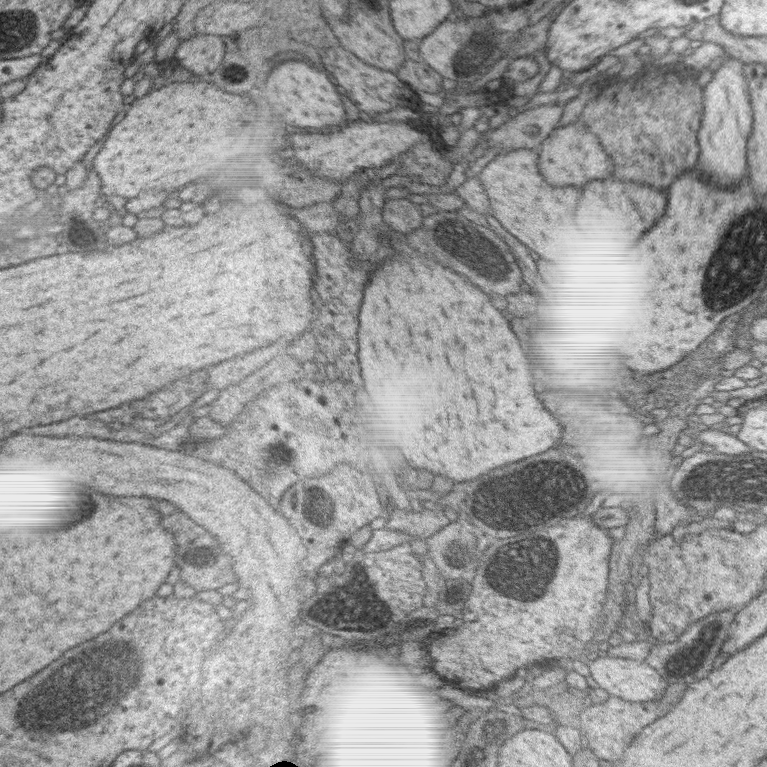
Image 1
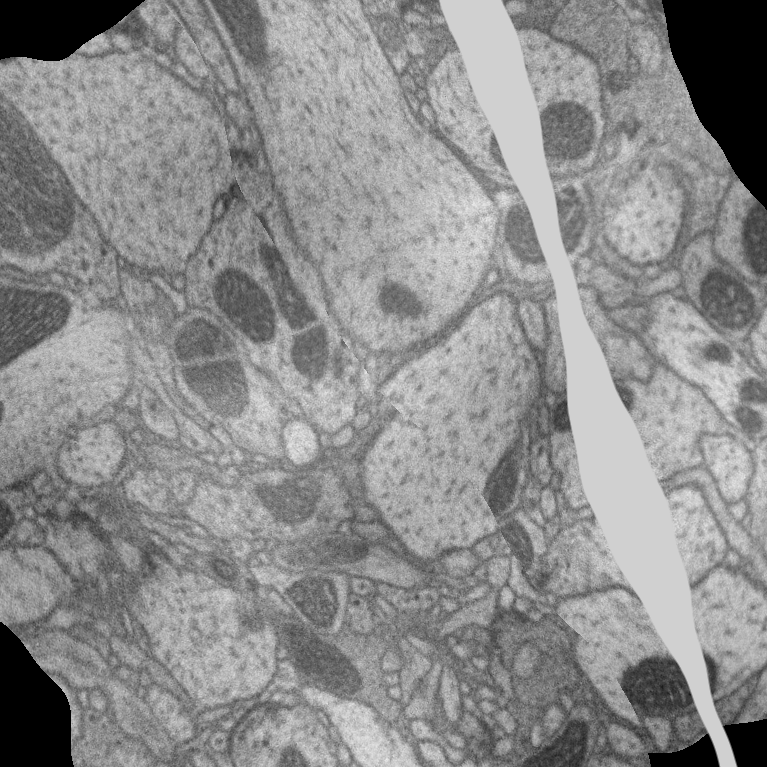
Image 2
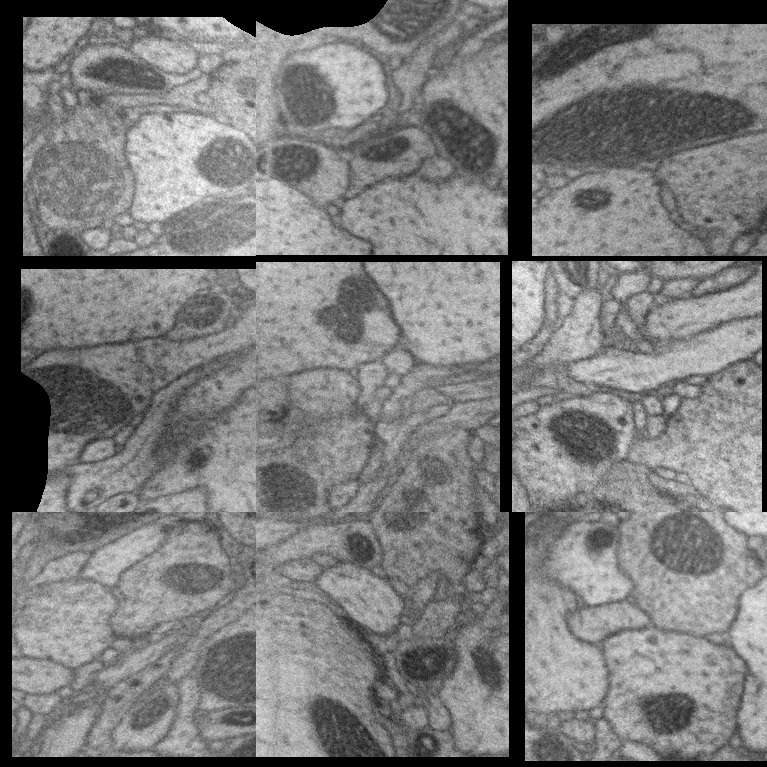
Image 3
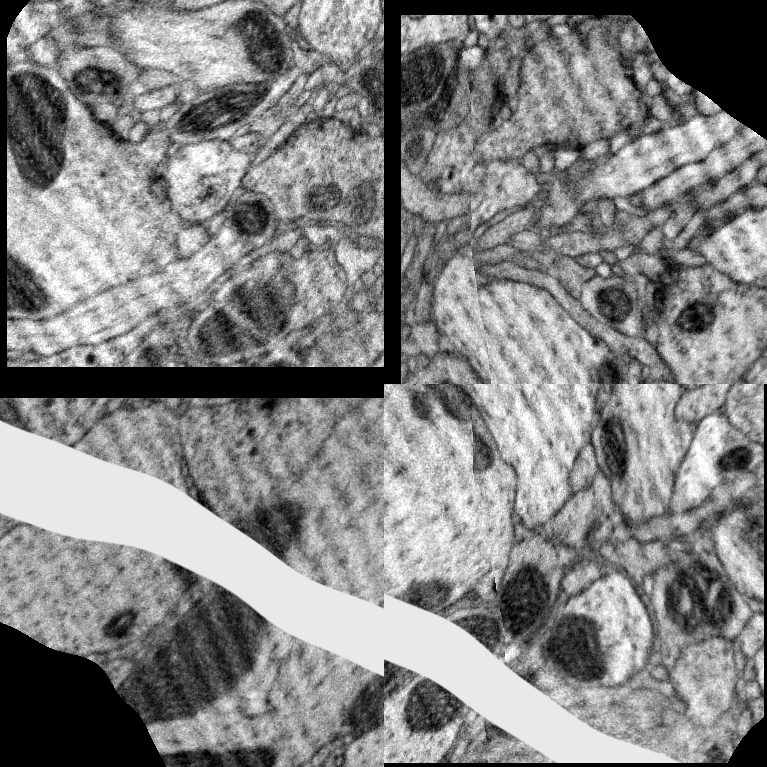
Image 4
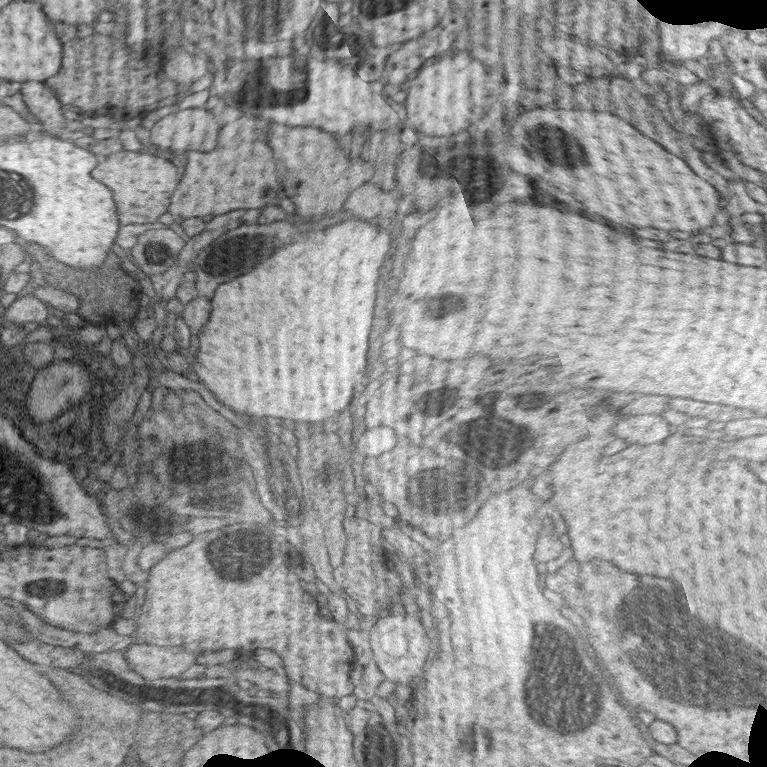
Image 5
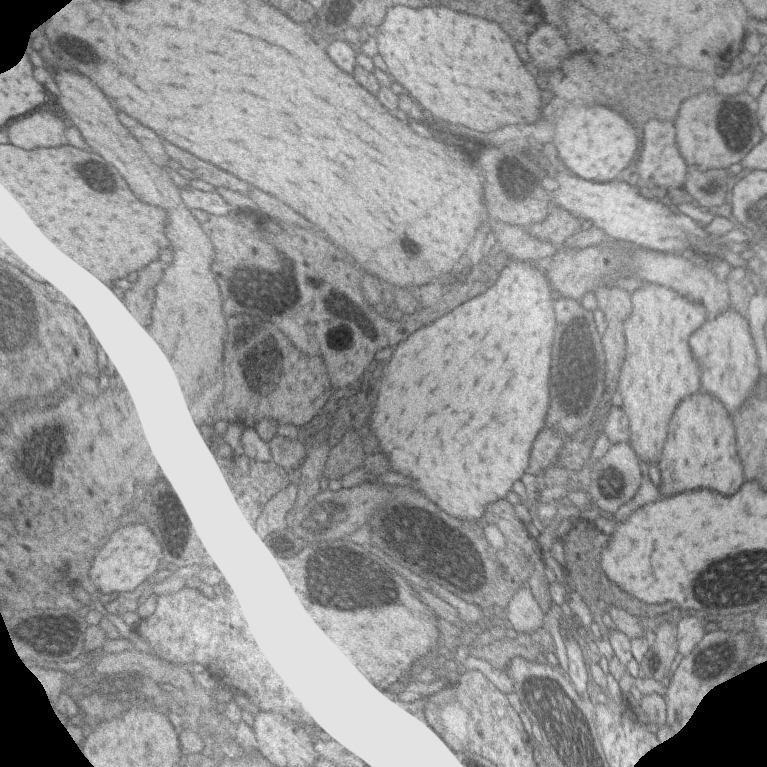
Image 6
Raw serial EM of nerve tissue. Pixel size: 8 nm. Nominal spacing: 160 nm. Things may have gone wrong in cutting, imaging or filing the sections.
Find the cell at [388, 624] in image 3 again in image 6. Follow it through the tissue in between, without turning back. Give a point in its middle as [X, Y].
[132, 557]

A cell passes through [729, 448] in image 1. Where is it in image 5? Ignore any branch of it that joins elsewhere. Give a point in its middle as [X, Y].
[45, 394]

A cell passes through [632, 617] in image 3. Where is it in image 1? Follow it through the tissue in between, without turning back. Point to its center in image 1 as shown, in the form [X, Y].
[568, 157]

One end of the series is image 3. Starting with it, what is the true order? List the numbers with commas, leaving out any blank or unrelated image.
3, 4, 2, 5, 6, 1

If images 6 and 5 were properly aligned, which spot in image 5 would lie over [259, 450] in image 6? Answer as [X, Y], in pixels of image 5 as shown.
[383, 526]

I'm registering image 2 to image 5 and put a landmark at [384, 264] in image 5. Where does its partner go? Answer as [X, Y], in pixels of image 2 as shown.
[462, 311]

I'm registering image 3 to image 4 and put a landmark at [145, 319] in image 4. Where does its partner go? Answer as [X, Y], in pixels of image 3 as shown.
[241, 337]

